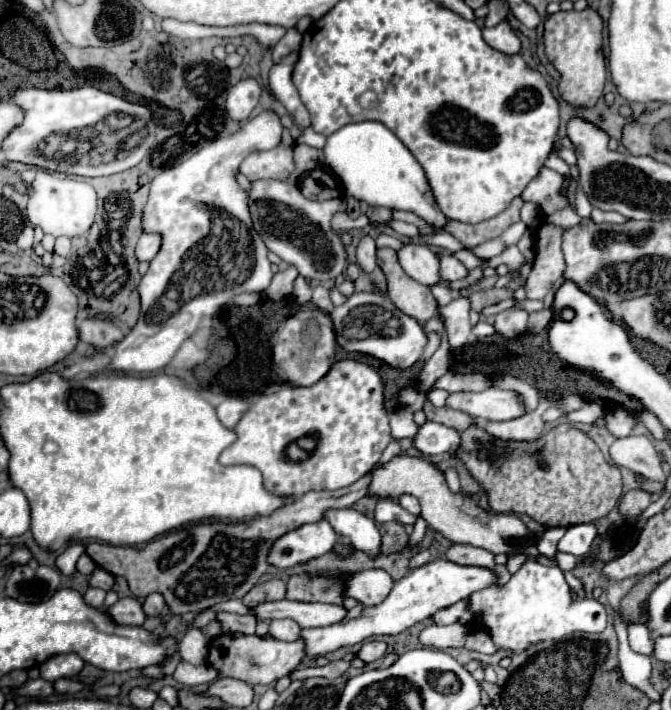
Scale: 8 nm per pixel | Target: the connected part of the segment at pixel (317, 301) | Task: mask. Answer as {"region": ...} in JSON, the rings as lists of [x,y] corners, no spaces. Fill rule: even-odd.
{"region":[[[313,286],[313,298],[311,298],[311,302],[319,308],[319,310],[323,310],[323,312],[331,312],[333,310],[333,304],[331,304],[331,300],[329,300],[329,290],[327,288],[323,288],[323,286]]]}

